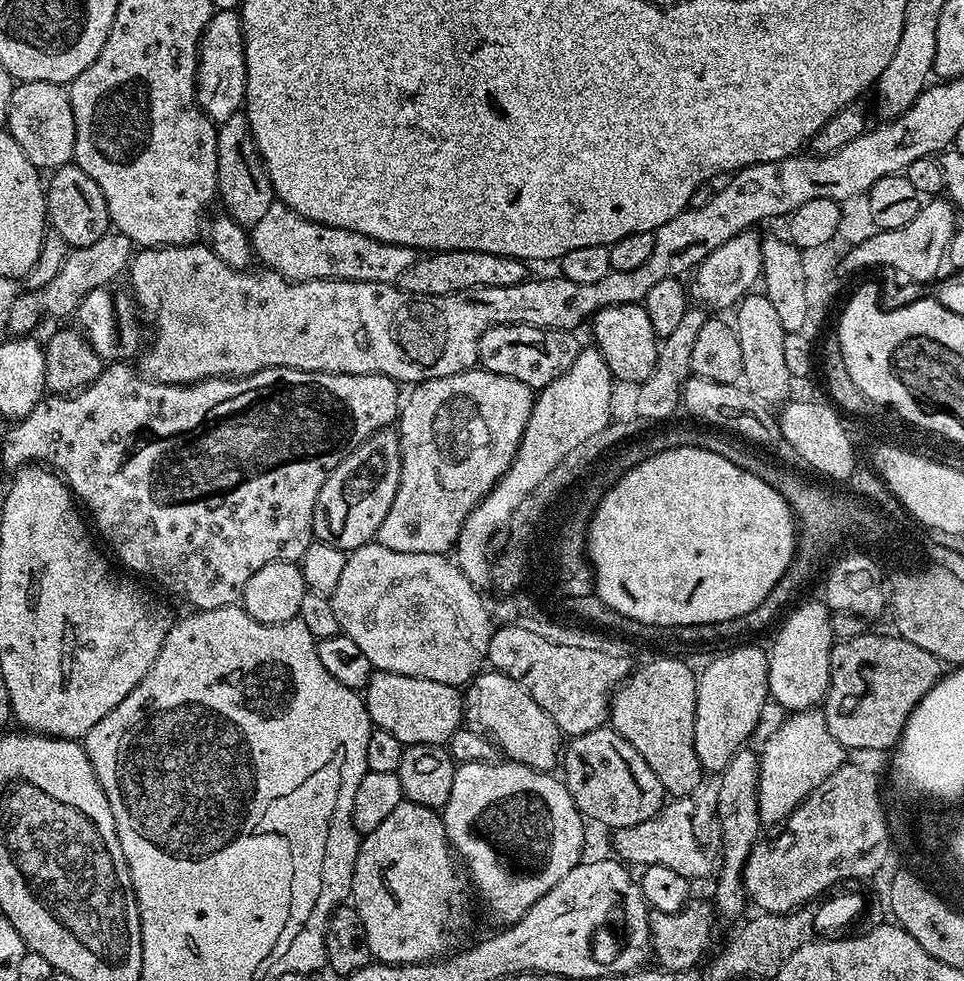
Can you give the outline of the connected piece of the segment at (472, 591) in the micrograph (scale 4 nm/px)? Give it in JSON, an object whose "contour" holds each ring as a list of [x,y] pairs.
{"contour":[[[378,543],[364,544],[347,553],[348,561],[342,569],[342,578],[338,586],[331,594],[334,615],[338,620],[340,632],[343,635],[354,638],[355,644],[363,650],[366,658],[370,658],[373,669],[382,672],[393,672],[394,674],[406,674],[410,678],[426,678],[430,682],[442,682],[443,684],[454,684],[464,686],[471,681],[485,667],[488,658],[488,647],[490,638],[494,631],[494,625],[490,615],[489,605],[484,605],[484,600],[479,596],[477,585],[471,584],[462,574],[462,570],[447,555],[444,554],[402,554],[398,550],[390,550]]]}

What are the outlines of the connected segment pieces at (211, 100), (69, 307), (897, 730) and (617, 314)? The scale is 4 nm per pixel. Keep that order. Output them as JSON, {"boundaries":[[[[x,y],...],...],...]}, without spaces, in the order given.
{"boundaries":[[[[217,11],[200,39],[200,57],[196,63],[196,101],[214,122],[241,111],[246,94],[246,54],[244,31],[239,11]]],[[[109,230],[105,236],[98,238],[98,242],[90,242],[90,246],[85,248],[73,248],[69,251],[64,264],[60,267],[60,272],[50,278],[50,282],[46,286],[35,290],[24,290],[24,293],[13,302],[8,308],[8,328],[12,334],[28,334],[32,327],[43,318],[48,316],[69,316],[75,313],[80,307],[82,298],[86,298],[86,294],[90,294],[90,290],[98,290],[99,288],[111,285],[115,276],[123,277],[129,264],[132,263],[134,255],[134,245],[130,238],[126,238],[126,234]]],[[[863,634],[849,640],[839,641],[832,649],[830,662],[830,682],[824,695],[822,711],[826,726],[834,738],[846,750],[861,748],[864,752],[887,753],[896,747],[903,733],[903,726],[915,707],[923,705],[932,689],[941,683],[942,661],[932,653],[927,653],[914,642],[904,640],[898,634],[892,636],[870,636]]],[[[643,303],[626,306],[610,306],[590,321],[590,329],[596,335],[595,347],[600,349],[606,366],[610,366],[617,381],[625,380],[631,386],[639,386],[643,380],[654,374],[658,358],[658,337],[654,326],[650,326],[650,314],[646,314]]]]}

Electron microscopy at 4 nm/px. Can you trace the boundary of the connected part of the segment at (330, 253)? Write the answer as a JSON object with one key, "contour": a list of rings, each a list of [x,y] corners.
{"contour":[[[273,202],[263,218],[251,225],[252,250],[265,269],[277,272],[289,282],[311,280],[349,280],[350,282],[382,282],[396,284],[405,270],[418,258],[417,249],[378,242],[354,230],[342,230],[302,218],[290,206]]]}

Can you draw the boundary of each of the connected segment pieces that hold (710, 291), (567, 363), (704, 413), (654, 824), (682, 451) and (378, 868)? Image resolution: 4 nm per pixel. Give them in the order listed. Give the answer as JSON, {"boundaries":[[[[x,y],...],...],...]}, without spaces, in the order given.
{"boundaries":[[[[755,231],[740,232],[730,242],[722,242],[711,254],[696,265],[691,277],[690,296],[697,305],[705,309],[728,308],[735,309],[736,305],[757,287],[763,270],[763,246],[761,237],[755,236]]],[[[499,324],[482,334],[478,342],[478,364],[487,372],[518,378],[518,382],[526,382],[526,386],[539,390],[574,366],[574,358],[578,358],[582,347],[581,341],[576,341],[576,335],[572,330],[563,332],[525,324]]],[[[693,375],[684,384],[682,408],[685,413],[688,411],[690,415],[705,420],[705,422],[700,421],[705,425],[716,430],[727,430],[729,433],[737,432],[737,434],[732,434],[737,437],[745,436],[745,438],[740,437],[745,441],[753,440],[753,442],[748,441],[753,445],[772,444],[775,440],[781,439],[780,422],[774,415],[773,409],[769,405],[763,404],[755,394],[748,391],[747,387],[741,386],[739,383],[710,382],[706,378]]],[[[688,798],[669,799],[652,820],[638,822],[638,826],[615,829],[613,836],[616,837],[612,840],[613,846],[616,847],[615,855],[629,865],[667,866],[690,882],[696,882],[699,876],[711,877],[714,872],[714,852],[702,841],[696,840],[696,808],[692,802]]],[[[667,448],[665,452],[654,454],[646,458],[638,466],[634,466],[625,472],[624,476],[601,498],[601,502],[592,514],[587,533],[588,561],[595,571],[595,595],[610,610],[617,611],[626,618],[637,619],[640,623],[646,623],[653,629],[665,628],[671,630],[674,627],[694,626],[695,624],[720,623],[723,620],[734,619],[744,615],[758,606],[770,590],[792,565],[796,554],[797,522],[793,517],[791,506],[784,500],[784,495],[774,486],[762,482],[754,474],[746,469],[734,466],[722,454],[714,454],[705,448]]],[[[403,799],[394,811],[383,820],[378,830],[367,833],[360,841],[358,858],[354,862],[354,874],[352,875],[352,890],[350,893],[351,907],[355,908],[358,918],[362,918],[362,926],[366,926],[366,942],[372,951],[373,961],[381,964],[427,964],[435,962],[445,954],[451,953],[456,944],[456,935],[464,928],[464,884],[452,865],[454,853],[448,842],[448,835],[444,829],[443,815],[435,808],[418,806],[414,802]]]]}

